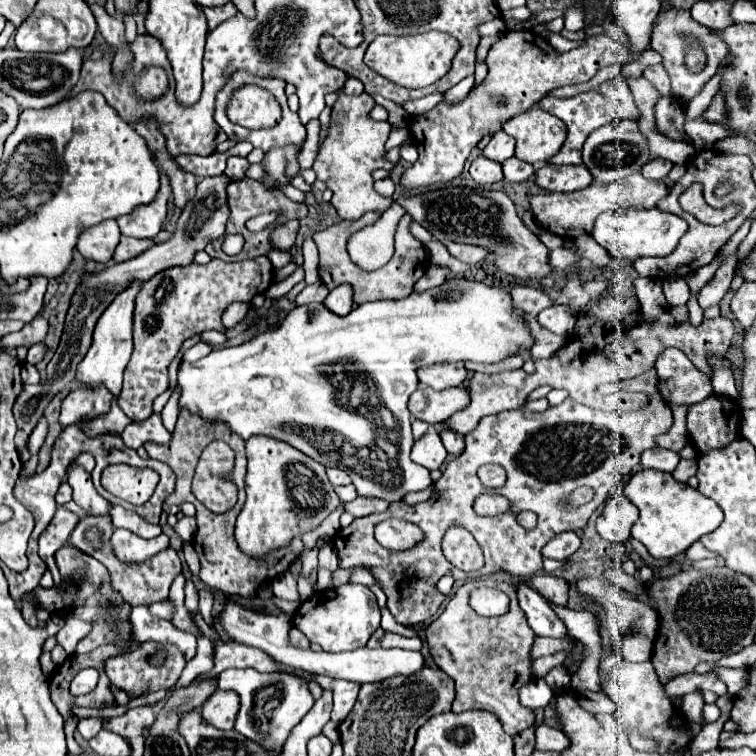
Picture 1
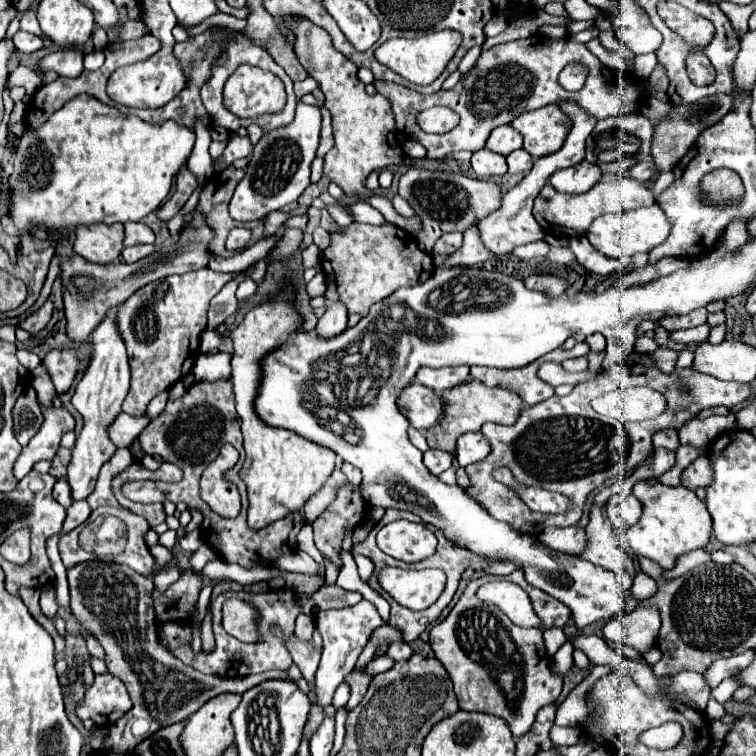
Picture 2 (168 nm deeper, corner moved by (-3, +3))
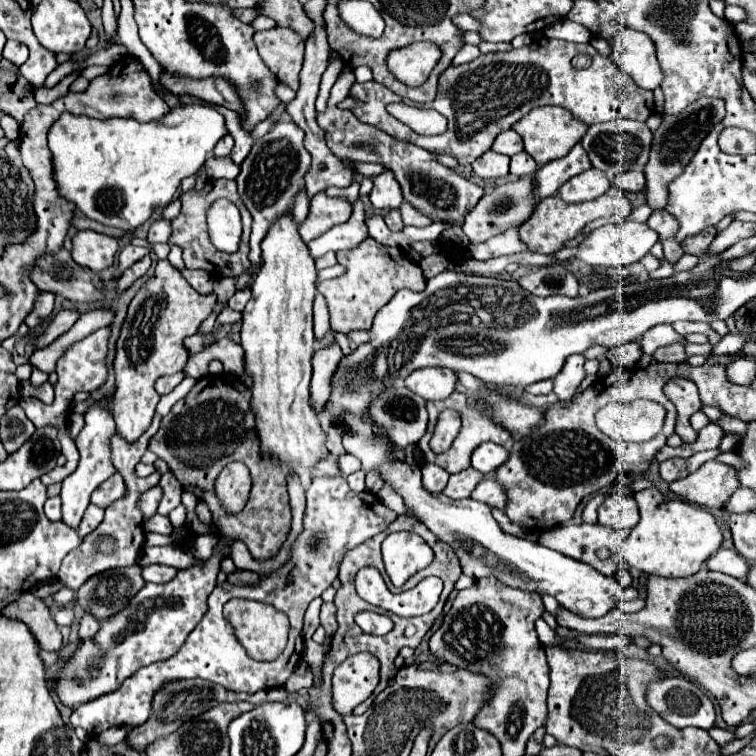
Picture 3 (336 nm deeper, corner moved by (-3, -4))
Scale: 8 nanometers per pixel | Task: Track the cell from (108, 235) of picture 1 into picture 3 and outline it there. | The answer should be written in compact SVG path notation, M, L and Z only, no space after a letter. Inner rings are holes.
M81 230L73 236L73 260L81 266L101 272L109 268L119 250L119 240L113 236L99 234L95 230Z

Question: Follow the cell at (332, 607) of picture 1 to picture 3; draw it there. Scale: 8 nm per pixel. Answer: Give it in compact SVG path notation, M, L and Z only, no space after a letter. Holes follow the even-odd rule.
M359 612L355 616L355 622L359 624L363 632L375 634L375 636L385 636L393 628L391 618L385 614L377 614L377 612Z

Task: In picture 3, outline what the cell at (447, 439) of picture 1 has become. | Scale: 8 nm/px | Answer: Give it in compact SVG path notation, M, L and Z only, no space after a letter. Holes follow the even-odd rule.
M483 442L471 454L471 466L475 470L481 470L481 474L485 474L485 472L489 474L497 466L501 466L505 460L507 460L507 450L493 442Z

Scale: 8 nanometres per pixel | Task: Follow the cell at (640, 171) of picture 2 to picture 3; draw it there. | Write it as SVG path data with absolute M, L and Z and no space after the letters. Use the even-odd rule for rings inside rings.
M635 170L635 172L623 172L619 178L617 178L617 186L623 190L623 192L641 192L645 190L645 174Z

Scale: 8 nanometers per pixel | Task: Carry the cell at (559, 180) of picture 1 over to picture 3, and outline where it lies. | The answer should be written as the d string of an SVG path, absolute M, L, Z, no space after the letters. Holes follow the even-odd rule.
M589 168L585 172L581 172L575 178L569 178L559 190L557 196L563 198L567 204L579 204L579 202L587 202L587 200L595 200L597 196L605 194L609 190L609 180L603 172Z

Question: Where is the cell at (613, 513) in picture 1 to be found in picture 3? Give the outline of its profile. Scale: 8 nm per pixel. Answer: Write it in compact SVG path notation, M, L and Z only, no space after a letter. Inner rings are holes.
M613 494L605 498L605 502L599 506L599 524L603 526L631 530L637 522L639 522L639 510L633 498Z

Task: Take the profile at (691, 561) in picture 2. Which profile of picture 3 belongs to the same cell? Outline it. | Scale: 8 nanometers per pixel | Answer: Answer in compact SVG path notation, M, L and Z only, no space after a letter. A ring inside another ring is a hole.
M719 550L719 556L713 554L711 558L707 558L705 568L725 572L725 574L735 576L735 578L739 578L739 580L745 580L747 570L749 570L747 560L743 560L743 558L741 558L737 552L733 552L733 550Z

